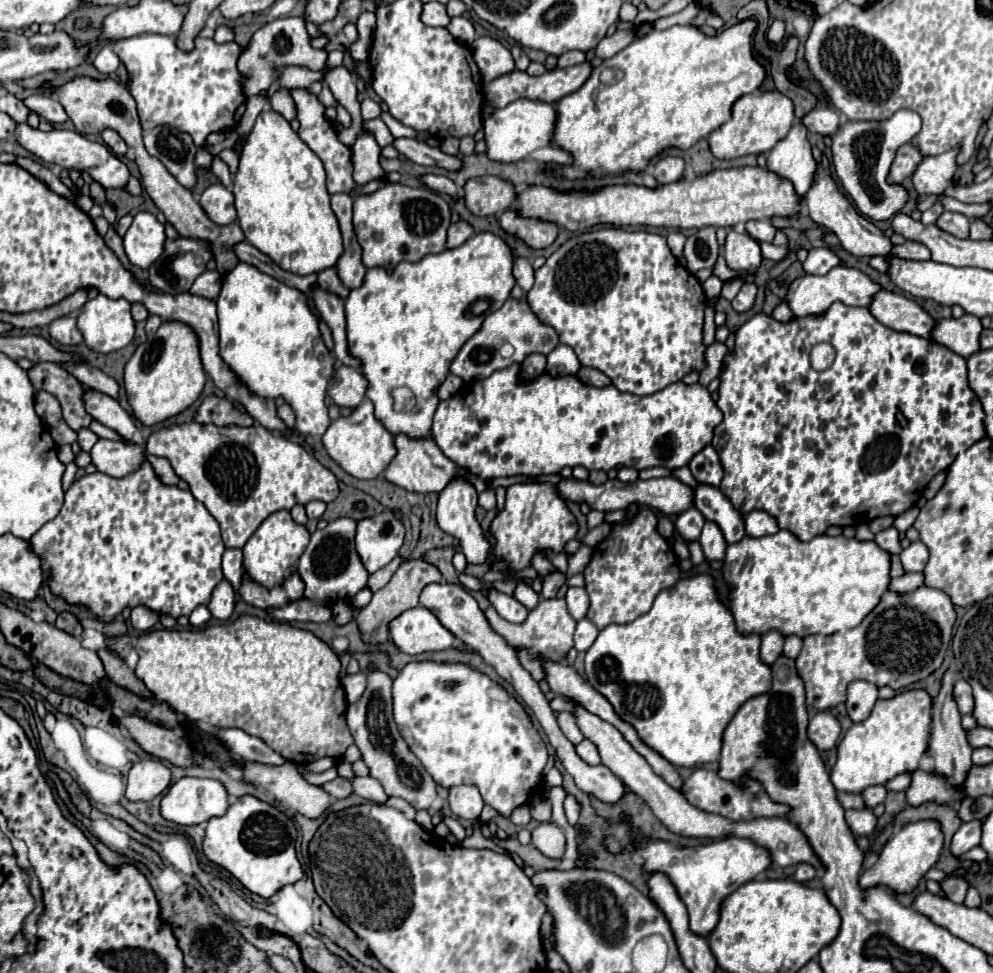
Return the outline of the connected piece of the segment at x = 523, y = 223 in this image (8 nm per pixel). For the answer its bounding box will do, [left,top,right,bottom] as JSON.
[499,210,559,250]

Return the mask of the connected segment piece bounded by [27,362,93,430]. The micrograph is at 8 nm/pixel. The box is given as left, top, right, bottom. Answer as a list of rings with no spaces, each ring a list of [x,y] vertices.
[[[37,362],[27,370],[27,374],[35,390],[47,390],[61,402],[63,418],[73,430],[89,426],[93,418],[83,408],[83,386],[79,384],[79,380],[75,380],[55,362]]]

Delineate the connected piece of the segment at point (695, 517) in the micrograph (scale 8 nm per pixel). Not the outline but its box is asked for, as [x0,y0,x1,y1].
[675,508,705,542]

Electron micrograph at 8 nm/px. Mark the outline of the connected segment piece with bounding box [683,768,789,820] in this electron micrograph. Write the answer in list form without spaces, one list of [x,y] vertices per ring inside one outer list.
[[[699,768],[687,778],[687,784],[683,784],[683,794],[697,808],[701,808],[705,812],[715,812],[715,814],[727,816],[731,820],[751,820],[751,818],[761,818],[761,816],[785,816],[789,812],[787,806],[771,802],[769,796],[763,792],[761,784],[755,784],[753,780],[749,780],[747,788],[739,788],[737,784],[731,784],[727,780],[719,780],[717,772],[707,770],[707,768]]]

